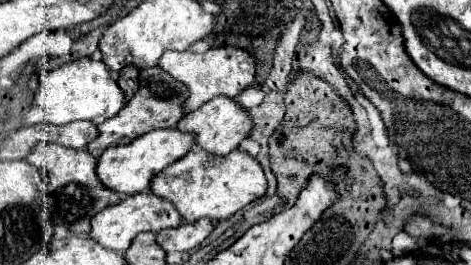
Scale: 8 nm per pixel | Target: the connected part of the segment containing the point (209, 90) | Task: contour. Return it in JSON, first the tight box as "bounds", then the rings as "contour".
{"bounds":[160,46,256,110],"contour":[[[218,46],[218,48],[210,48],[204,54],[196,54],[196,52],[176,52],[176,50],[168,50],[160,62],[160,68],[164,68],[172,78],[180,80],[182,84],[186,84],[190,88],[190,96],[184,102],[184,110],[196,110],[202,104],[206,104],[208,100],[216,98],[216,96],[230,96],[236,98],[242,90],[246,90],[248,86],[254,84],[256,78],[256,58],[242,50],[242,48],[234,48],[234,46]]]}

